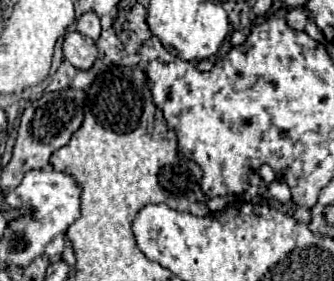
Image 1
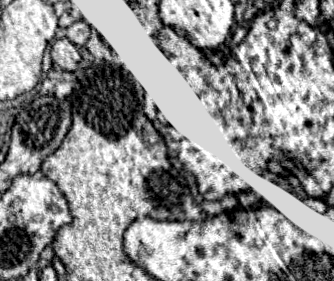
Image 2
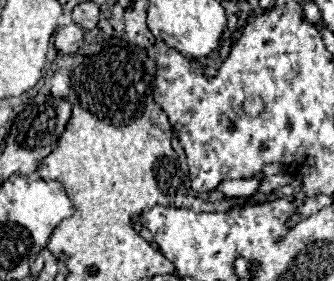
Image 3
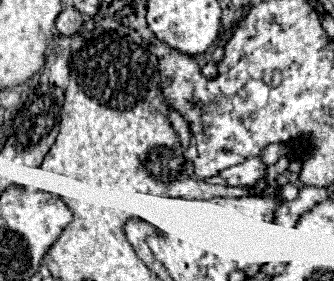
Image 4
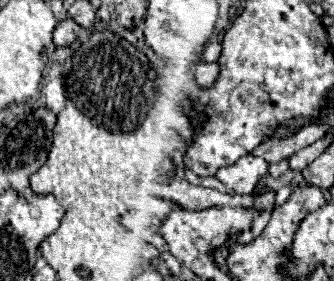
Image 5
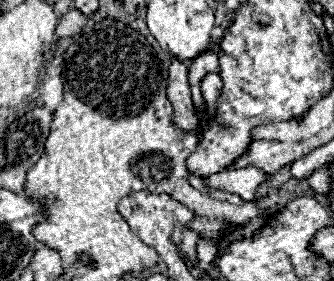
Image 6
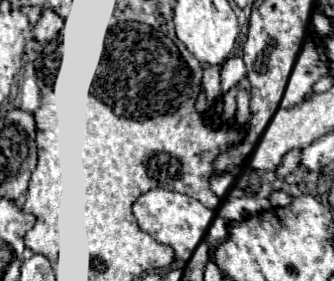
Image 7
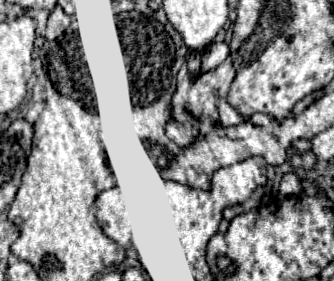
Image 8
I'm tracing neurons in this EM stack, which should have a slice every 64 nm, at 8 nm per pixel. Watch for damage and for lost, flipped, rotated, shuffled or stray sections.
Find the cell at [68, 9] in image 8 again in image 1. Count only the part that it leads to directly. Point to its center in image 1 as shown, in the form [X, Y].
[89, 25]

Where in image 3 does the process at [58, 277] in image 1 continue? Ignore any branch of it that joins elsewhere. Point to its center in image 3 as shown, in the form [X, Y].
[46, 278]

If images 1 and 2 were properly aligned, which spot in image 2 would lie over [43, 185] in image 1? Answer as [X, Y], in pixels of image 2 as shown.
[39, 188]

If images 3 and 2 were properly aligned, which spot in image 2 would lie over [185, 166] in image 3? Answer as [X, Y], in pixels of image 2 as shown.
[183, 172]

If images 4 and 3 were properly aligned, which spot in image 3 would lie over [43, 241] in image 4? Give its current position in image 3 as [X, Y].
[42, 227]

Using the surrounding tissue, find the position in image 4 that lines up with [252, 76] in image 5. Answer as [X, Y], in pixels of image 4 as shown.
[252, 76]

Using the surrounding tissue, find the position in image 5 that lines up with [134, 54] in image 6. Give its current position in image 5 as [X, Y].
[129, 65]

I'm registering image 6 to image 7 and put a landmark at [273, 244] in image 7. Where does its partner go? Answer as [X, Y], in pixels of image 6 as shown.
[269, 247]

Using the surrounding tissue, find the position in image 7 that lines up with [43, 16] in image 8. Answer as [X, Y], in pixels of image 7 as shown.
[31, 15]

